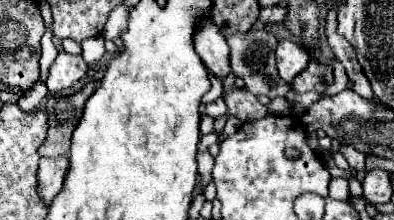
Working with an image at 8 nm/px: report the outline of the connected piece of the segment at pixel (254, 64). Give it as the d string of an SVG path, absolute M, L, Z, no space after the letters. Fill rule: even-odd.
M249 30L249 32L237 32L225 38L231 54L231 70L235 76L245 80L245 90L255 94L255 96L267 96L267 98L285 98L285 94L289 92L289 82L281 80L277 74L277 66L275 66L275 48L277 48L277 40L271 32L267 30Z

